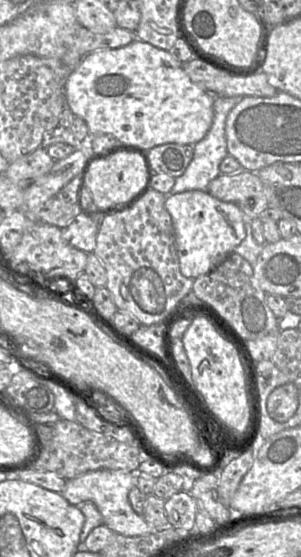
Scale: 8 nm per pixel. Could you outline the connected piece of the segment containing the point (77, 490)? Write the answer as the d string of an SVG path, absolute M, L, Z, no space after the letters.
M108 469L88 471L73 479L66 480L65 487L61 492L61 494L69 503L73 505L78 505L83 501L91 501L92 503L94 503L103 517L103 524L105 524L115 533L124 536L146 535L152 533L154 530L161 530L161 529L153 529L153 527L150 526L145 521L143 515L137 514L132 508L131 504L129 503L128 493L131 490L131 488L135 485L135 474L136 473L129 473L127 471L122 471L122 470L108 470Z

